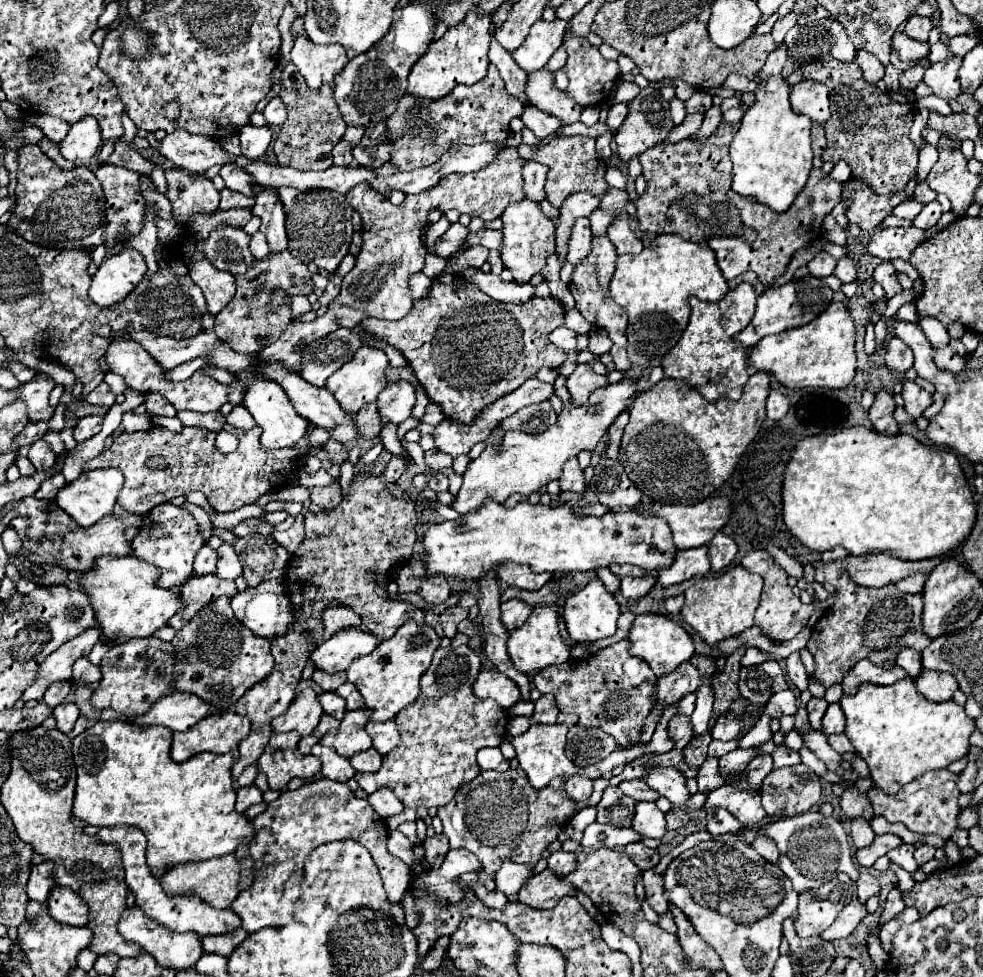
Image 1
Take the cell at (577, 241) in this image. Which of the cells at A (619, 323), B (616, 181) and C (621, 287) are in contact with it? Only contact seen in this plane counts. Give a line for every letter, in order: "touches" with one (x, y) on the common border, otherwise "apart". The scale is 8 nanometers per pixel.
A: touches (588, 254)
B: apart
C: apart

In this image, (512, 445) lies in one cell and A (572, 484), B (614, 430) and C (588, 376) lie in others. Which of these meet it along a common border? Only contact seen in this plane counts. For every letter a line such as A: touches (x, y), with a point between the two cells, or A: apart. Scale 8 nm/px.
A: touches (564, 464)
B: touches (614, 420)
C: touches (590, 396)

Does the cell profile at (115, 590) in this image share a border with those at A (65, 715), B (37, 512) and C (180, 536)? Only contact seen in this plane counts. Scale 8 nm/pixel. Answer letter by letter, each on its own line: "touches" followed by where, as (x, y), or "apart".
A: apart
B: touches (101, 557)
C: touches (156, 567)

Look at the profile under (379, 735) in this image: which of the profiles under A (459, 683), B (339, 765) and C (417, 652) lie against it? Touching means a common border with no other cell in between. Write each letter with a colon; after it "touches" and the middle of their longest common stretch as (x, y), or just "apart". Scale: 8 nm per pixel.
A: touches (399, 738)
B: apart
C: touches (381, 720)

